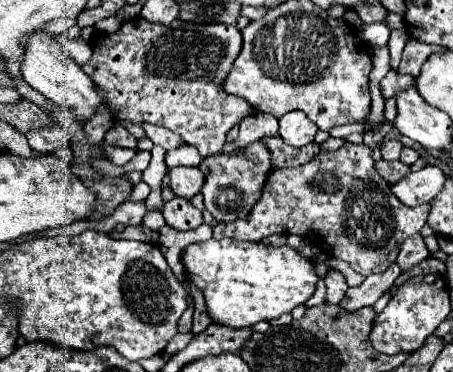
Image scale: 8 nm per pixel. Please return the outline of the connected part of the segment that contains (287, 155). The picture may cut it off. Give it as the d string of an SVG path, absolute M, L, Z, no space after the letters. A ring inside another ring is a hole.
M280 136L264 138L264 142L272 152L272 170L284 168L284 166L302 166L320 152L320 144L316 144L316 142L306 144L302 148L292 148L292 146L284 144L284 140L280 140Z

